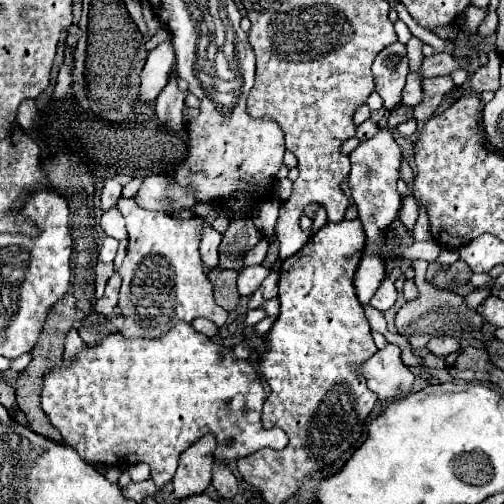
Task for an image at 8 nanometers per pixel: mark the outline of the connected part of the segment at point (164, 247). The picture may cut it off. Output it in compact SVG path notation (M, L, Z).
M123 196L117 202L117 210L127 220L129 230L127 258L119 268L121 290L117 306L125 316L121 334L125 338L161 338L177 322L193 322L199 316L221 328L229 314L215 304L213 288L207 280L199 254L201 230L207 226L207 220L177 220L165 212L137 208L131 198Z

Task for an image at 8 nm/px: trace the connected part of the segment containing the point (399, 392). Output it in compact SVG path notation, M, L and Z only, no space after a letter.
M389 342L365 360L361 374L365 376L369 390L373 390L383 404L409 394L415 380L411 370L401 360L401 348Z

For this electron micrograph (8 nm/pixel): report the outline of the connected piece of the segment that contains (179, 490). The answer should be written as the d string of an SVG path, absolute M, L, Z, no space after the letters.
M203 436L187 448L187 452L181 454L177 474L173 478L173 496L175 500L189 498L193 494L205 492L211 484L211 472L213 472L213 452L215 452L215 440L213 436Z

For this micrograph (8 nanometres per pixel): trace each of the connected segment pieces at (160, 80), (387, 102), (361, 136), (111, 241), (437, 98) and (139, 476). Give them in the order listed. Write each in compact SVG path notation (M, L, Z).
M165 40L147 56L145 68L141 72L143 82L139 86L141 102L149 102L159 96L159 92L167 86L173 68L175 68L175 50L171 40Z
M395 42L377 54L373 62L375 92L379 92L385 110L393 110L401 102L405 76L409 72L409 60L405 46Z
M365 120L365 122L357 128L355 138L361 142L361 140L367 140L373 132L377 132L377 124L375 124L375 122L371 122L371 120Z
M105 238L103 246L101 246L101 252L99 252L99 260L101 262L113 262L115 254L117 254L117 240L115 238Z
M435 76L435 78L425 78L423 80L423 102L417 104L415 110L415 120L427 120L433 116L433 112L437 110L437 106L441 104L443 96L453 90L455 84L451 80L451 76Z
M133 464L133 466L129 466L129 470L127 470L129 474L131 474L131 480L133 482L139 482L139 480L147 480L147 478L151 478L149 474L149 466L147 464Z

